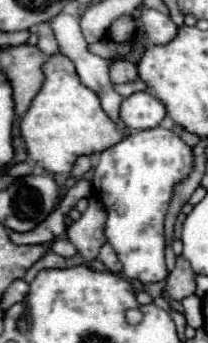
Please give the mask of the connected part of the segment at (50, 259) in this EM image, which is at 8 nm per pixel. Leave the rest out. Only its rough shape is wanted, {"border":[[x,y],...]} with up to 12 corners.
{"border":[[48,252],[26,272],[24,280],[32,282],[44,268],[66,268],[66,260]]}

